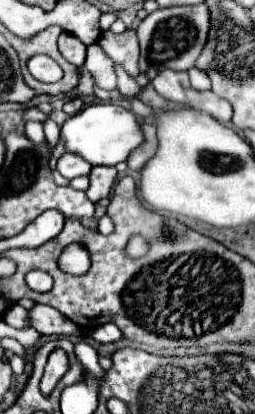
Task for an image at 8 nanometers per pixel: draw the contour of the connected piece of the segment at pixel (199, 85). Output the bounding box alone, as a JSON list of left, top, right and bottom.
[188,67,210,91]

